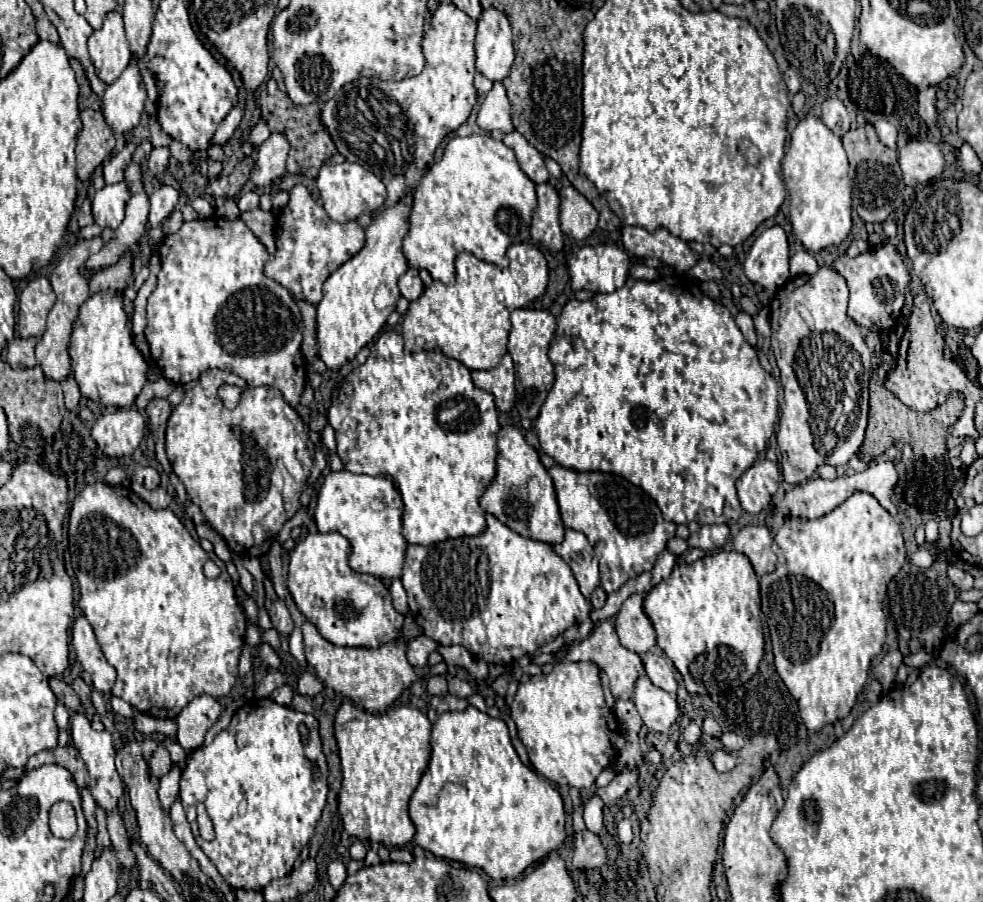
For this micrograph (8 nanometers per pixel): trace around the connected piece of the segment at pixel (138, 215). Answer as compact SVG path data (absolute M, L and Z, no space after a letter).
M130 163L126 167L126 181L130 183L132 189L132 199L126 205L126 217L122 221L122 225L116 229L116 239L112 239L110 243L104 245L102 251L98 251L96 255L92 255L86 261L86 267L90 269L106 269L110 265L114 265L120 255L132 251L138 251L138 241L140 237L146 233L146 223L148 223L148 195L142 187L142 169L136 163Z

